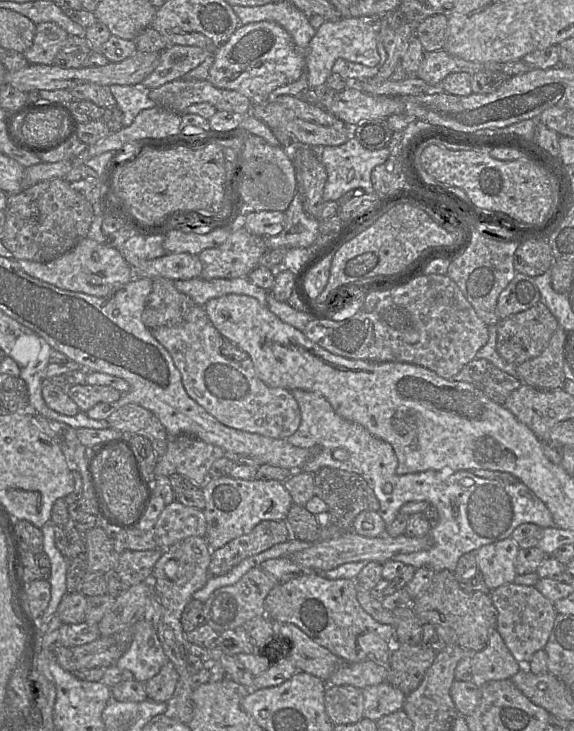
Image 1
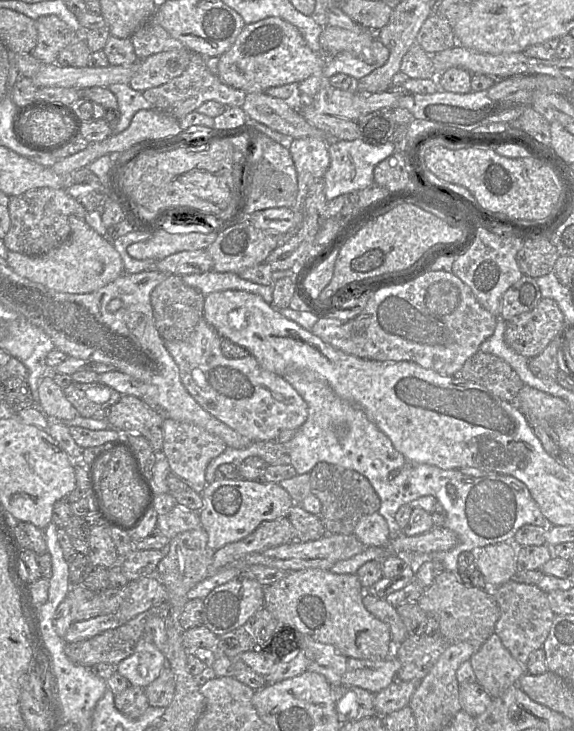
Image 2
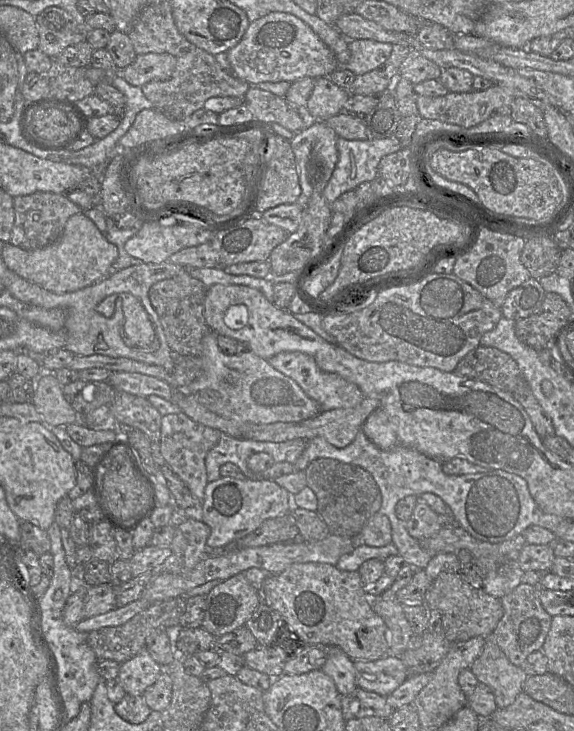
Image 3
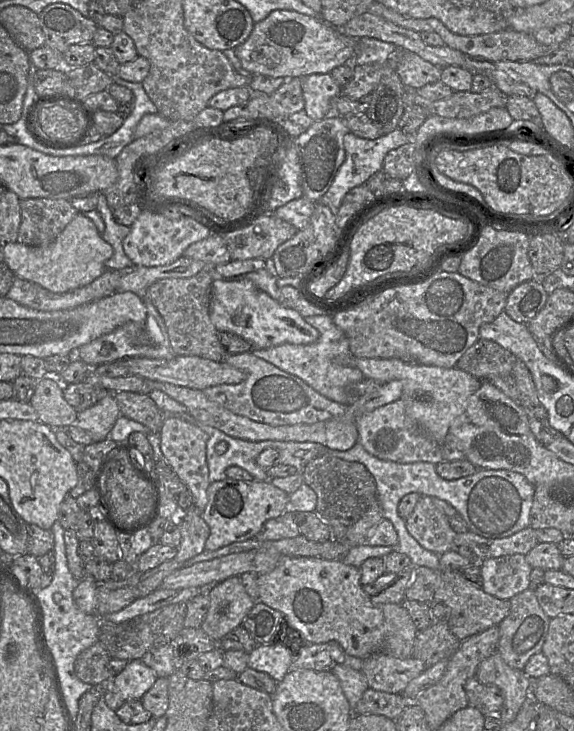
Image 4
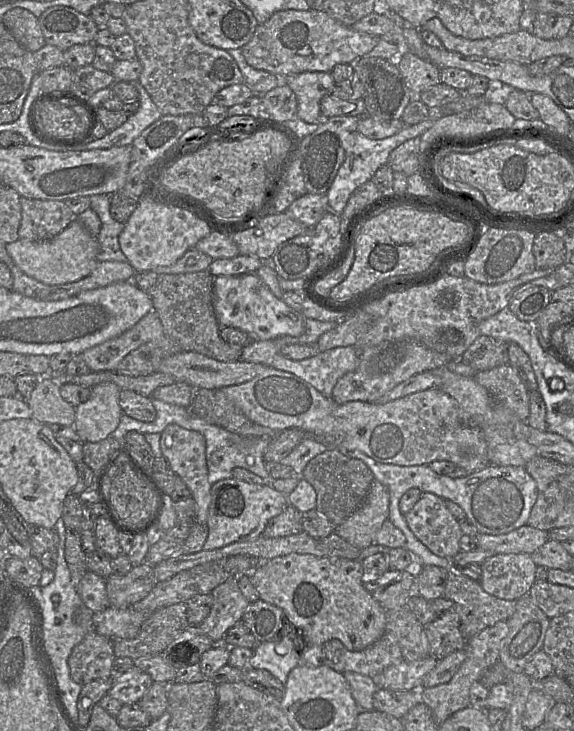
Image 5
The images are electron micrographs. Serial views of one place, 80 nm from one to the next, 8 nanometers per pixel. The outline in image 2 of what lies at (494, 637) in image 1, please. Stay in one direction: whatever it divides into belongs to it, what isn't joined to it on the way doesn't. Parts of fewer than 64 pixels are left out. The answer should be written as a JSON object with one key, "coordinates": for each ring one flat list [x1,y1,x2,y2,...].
{"coordinates":[[495,632,472,655,470,662,477,682,492,699,501,696,510,686,517,685,521,676,526,673,524,665,511,655]]}

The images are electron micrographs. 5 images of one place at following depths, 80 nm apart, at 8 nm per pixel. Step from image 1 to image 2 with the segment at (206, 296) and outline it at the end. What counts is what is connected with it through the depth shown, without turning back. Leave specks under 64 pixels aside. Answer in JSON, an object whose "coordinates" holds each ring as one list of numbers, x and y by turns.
{"coordinates":[[208,271,202,274,189,274,181,276,183,282,204,296,224,290,242,290,260,295,268,304,273,303,272,286,257,284,242,279,232,272]]}

